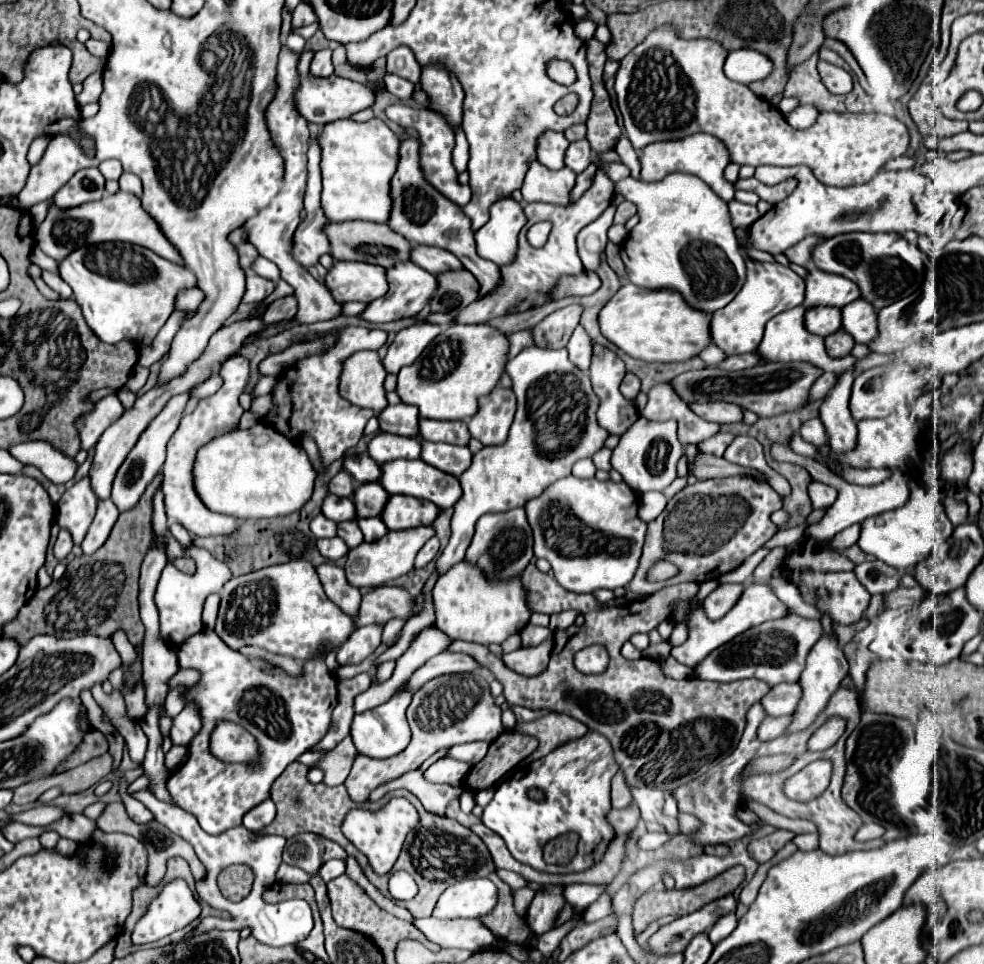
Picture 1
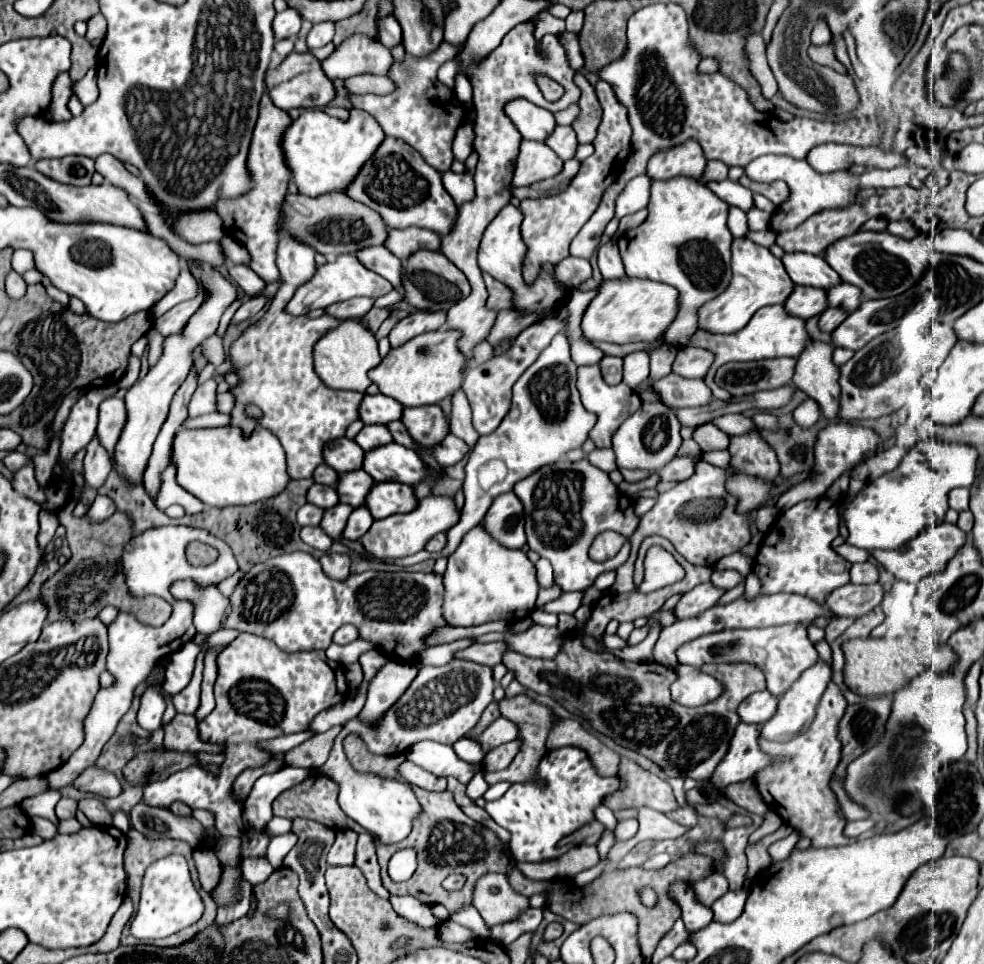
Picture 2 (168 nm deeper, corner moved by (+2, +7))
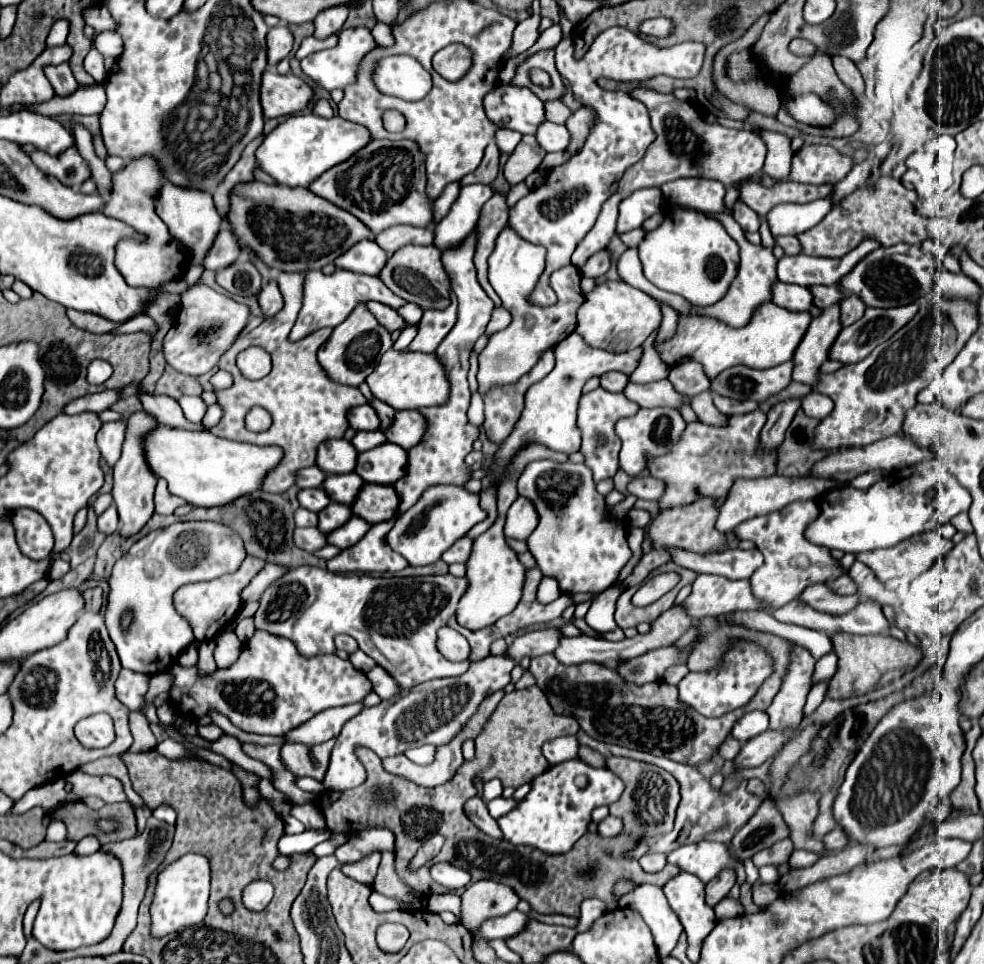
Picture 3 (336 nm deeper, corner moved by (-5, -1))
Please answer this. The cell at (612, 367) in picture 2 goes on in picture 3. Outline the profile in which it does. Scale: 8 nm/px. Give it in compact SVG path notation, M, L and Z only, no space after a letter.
M605 372L601 376L601 388L609 390L609 392L623 392L627 382L629 382L629 378L621 372Z

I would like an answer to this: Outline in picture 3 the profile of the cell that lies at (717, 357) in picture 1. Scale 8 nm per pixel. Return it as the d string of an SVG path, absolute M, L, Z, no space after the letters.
M669 208L665 222L647 232L639 244L639 258L645 278L661 290L673 292L689 300L693 306L711 306L719 302L739 270L739 246L725 228L695 210Z

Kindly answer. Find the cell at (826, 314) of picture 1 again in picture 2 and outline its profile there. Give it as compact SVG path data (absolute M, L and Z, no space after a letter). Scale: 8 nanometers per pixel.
M796 286L796 292L792 292L792 296L784 306L792 316L810 320L814 316L820 316L828 308L828 298L826 298L826 292L820 292L820 288Z

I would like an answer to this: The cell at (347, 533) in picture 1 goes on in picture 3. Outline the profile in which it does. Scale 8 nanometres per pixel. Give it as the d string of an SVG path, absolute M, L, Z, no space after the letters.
M331 502L327 508L323 508L319 514L319 524L317 528L327 534L331 532L333 528L339 528L343 526L349 518L351 518L351 508L345 506L345 504L337 504L337 502Z

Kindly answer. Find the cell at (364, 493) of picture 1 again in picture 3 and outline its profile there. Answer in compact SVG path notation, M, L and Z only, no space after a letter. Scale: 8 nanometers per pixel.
M349 472L349 474L333 474L333 476L327 476L325 482L323 482L323 490L325 494L339 502L339 504L351 504L361 488L363 480L359 480L359 474L355 472Z

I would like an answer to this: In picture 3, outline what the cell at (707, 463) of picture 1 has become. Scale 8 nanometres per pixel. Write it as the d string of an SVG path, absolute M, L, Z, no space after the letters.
M637 476L627 484L627 490L641 500L657 500L663 494L663 482L653 476Z

